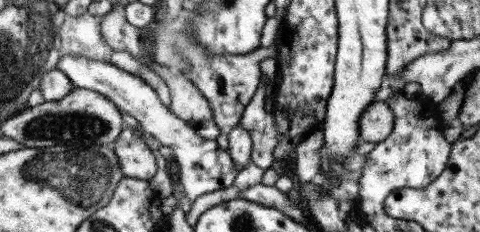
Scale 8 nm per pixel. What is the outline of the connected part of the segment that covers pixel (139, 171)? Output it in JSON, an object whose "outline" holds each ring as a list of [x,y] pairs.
{"outline":[[[121,130],[111,149],[125,177],[149,181],[157,171],[155,157],[138,130]]]}

